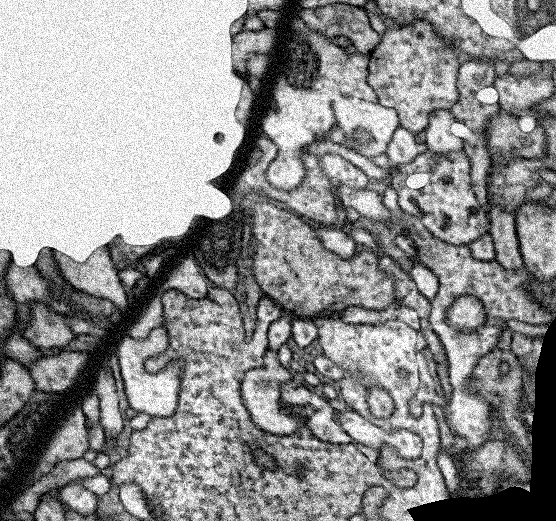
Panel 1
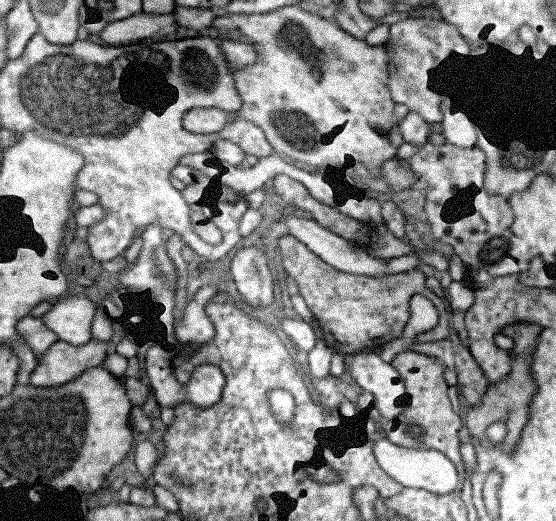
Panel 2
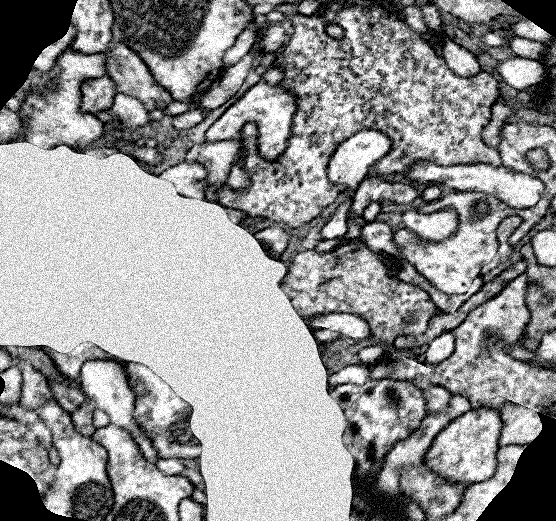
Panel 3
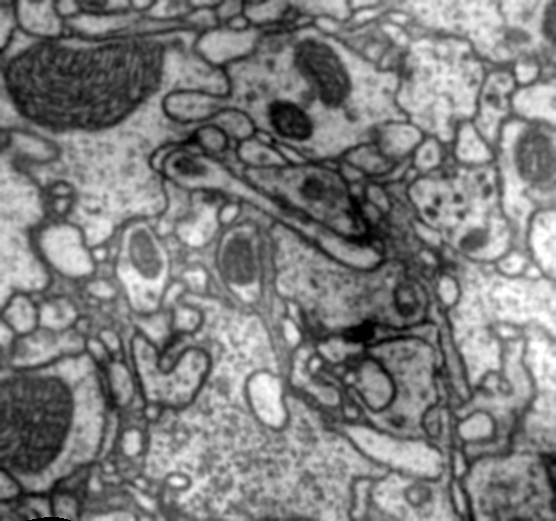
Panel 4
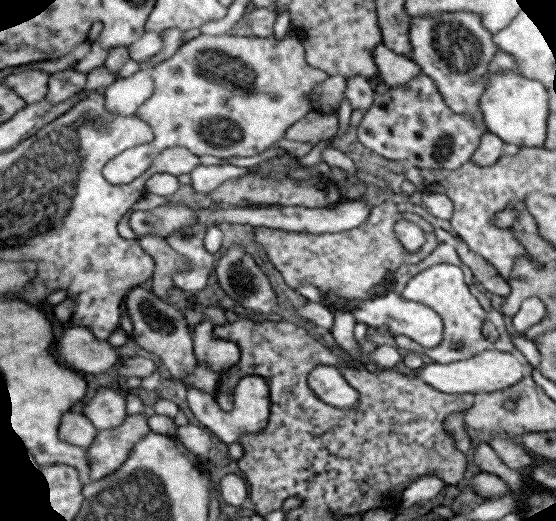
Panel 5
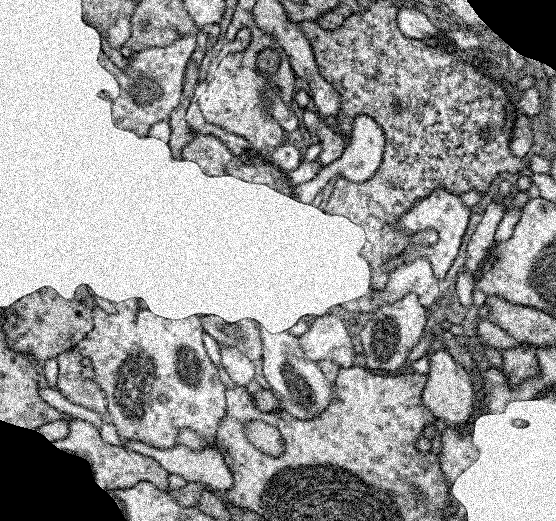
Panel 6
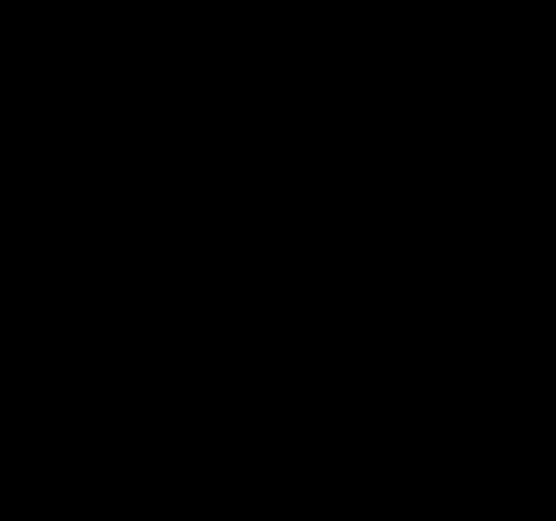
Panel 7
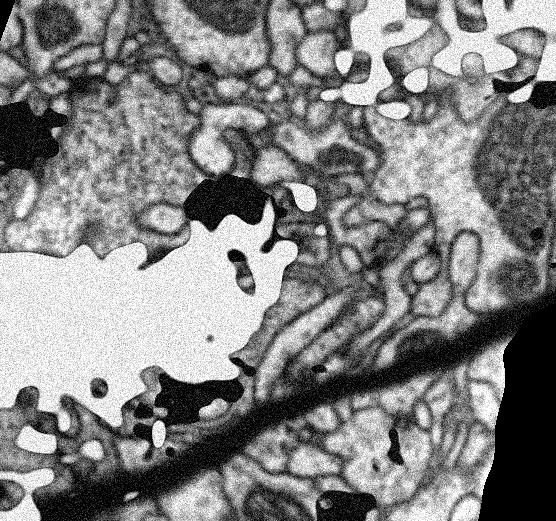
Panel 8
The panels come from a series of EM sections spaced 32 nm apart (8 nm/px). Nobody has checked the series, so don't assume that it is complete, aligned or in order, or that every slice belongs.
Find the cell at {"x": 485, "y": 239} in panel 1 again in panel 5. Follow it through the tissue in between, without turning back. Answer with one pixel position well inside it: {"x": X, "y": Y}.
{"x": 491, "y": 147}

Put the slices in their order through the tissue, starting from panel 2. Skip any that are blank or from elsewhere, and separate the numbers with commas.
2, 8, 5, 4, 3, 6, 1

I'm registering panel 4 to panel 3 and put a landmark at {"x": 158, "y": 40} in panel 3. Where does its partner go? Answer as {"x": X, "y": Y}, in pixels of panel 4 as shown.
{"x": 40, "y": 390}

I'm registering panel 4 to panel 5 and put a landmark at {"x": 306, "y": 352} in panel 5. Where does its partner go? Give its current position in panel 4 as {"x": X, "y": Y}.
{"x": 260, "y": 354}

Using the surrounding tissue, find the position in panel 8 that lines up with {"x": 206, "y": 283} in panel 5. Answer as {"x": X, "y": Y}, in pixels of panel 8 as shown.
{"x": 325, "y": 217}

